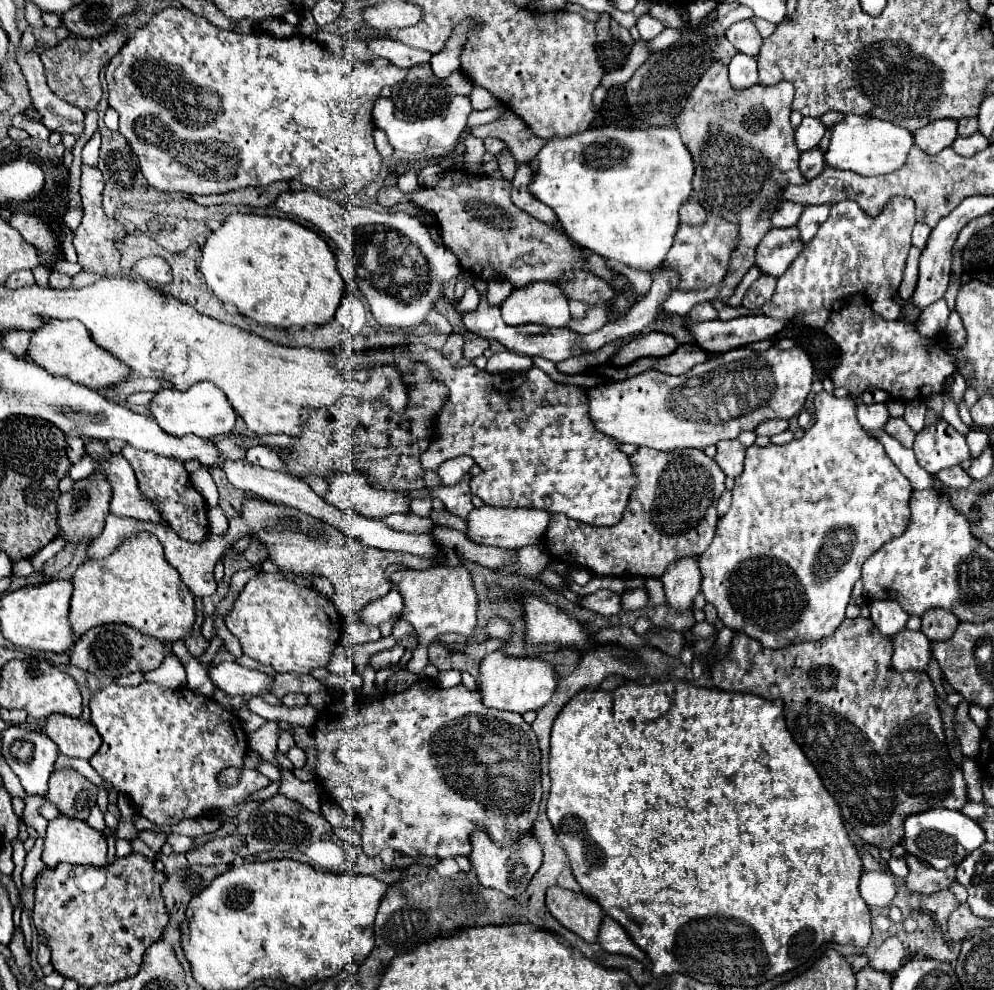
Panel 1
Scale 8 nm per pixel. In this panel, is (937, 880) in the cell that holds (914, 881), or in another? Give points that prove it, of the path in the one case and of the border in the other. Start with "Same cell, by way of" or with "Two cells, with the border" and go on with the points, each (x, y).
Same cell, by way of (926, 876)

